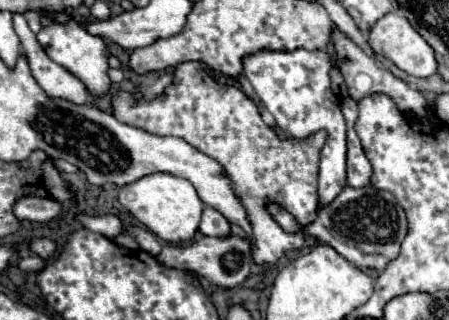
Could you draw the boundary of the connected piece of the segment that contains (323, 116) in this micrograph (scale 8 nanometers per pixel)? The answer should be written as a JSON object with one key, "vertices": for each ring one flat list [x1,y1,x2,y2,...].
{"vertices":[[260,51,244,57,244,75,282,131,300,139,318,129,328,131,328,141,320,155,320,207,328,205,346,187,346,121,340,109,340,97,334,95,330,85,330,71,334,67,336,63,326,51]]}

